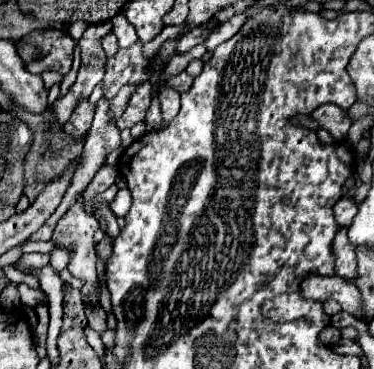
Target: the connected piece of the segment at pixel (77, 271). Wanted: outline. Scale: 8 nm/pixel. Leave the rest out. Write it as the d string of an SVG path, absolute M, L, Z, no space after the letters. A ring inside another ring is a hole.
M78 193L76 197L76 203L66 211L66 215L58 221L56 229L54 229L54 235L52 235L52 243L56 247L66 247L72 251L70 255L70 261L68 261L68 271L82 279L84 285L80 289L82 293L82 303L84 303L84 313L86 313L86 319L88 319L88 325L102 333L106 329L106 311L100 307L98 299L96 299L96 285L98 285L98 277L96 277L96 243L92 239L94 231L98 229L98 221L92 217L92 215L86 215L84 211L84 203L82 203L82 193Z

